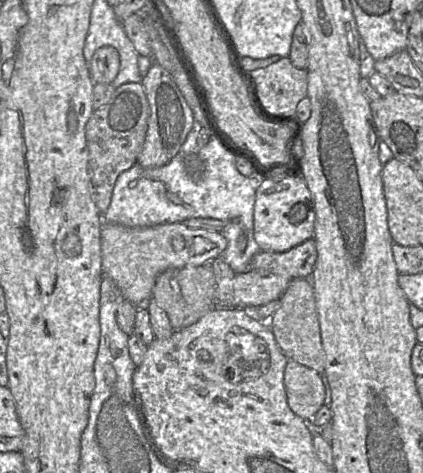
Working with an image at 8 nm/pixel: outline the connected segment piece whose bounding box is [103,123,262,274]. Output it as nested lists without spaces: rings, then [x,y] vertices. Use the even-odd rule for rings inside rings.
[[[194,123],[185,142],[170,162],[155,168],[145,168],[136,163],[118,176],[110,206],[103,215],[103,222],[127,227],[151,227],[164,223],[185,222],[190,218],[212,218],[226,221],[226,226],[221,233],[227,239],[227,248],[220,257],[236,274],[247,273],[251,271],[249,263],[252,257],[261,249],[256,240],[247,249],[239,249],[238,241],[241,232],[238,230],[241,228],[238,218],[239,222],[244,221],[246,217],[249,222],[251,216],[254,220],[256,190],[261,181],[259,177],[243,176],[236,168],[236,157],[223,148],[207,126],[195,126]]]

